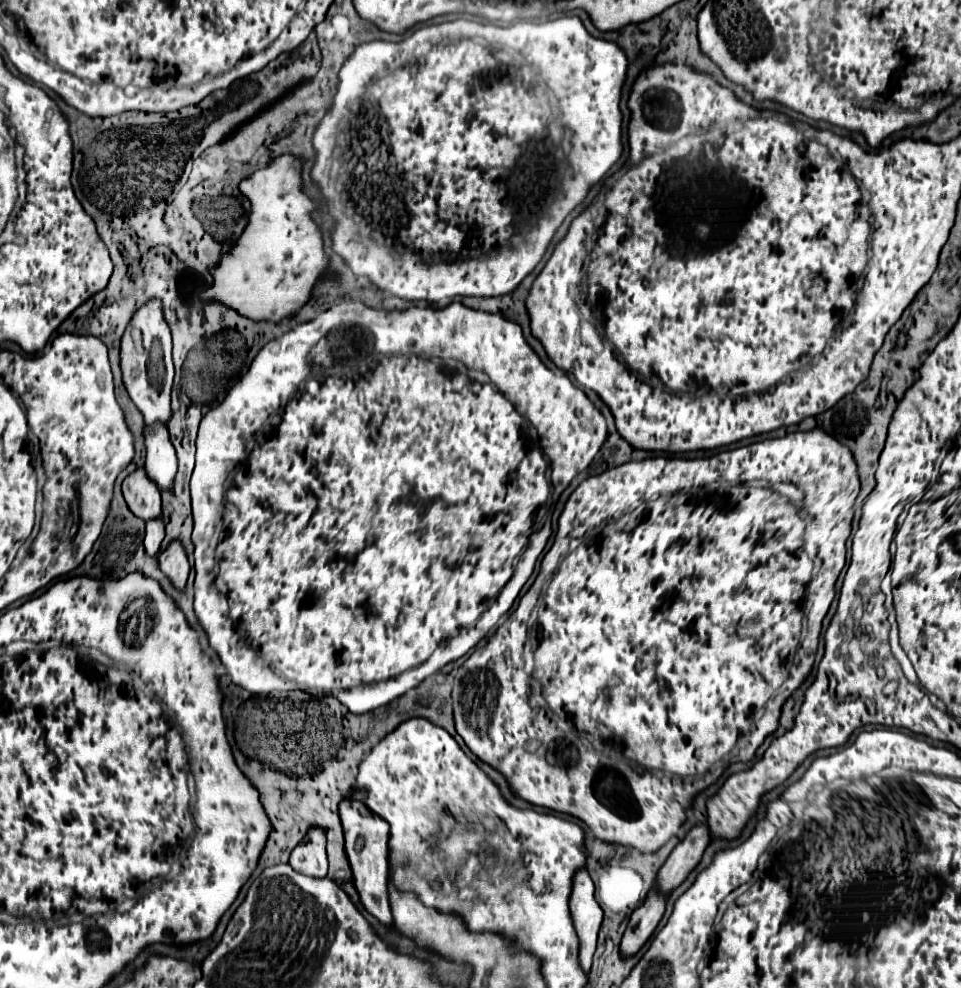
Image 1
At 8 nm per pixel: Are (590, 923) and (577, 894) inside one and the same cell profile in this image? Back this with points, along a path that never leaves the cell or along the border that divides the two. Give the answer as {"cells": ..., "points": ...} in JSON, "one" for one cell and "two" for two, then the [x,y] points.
{"cells":"one","points":[[588,906]]}

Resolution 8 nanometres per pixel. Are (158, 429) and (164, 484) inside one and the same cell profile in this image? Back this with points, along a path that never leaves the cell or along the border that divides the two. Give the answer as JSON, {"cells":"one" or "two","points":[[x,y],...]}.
{"cells":"one","points":[[162,457]]}

